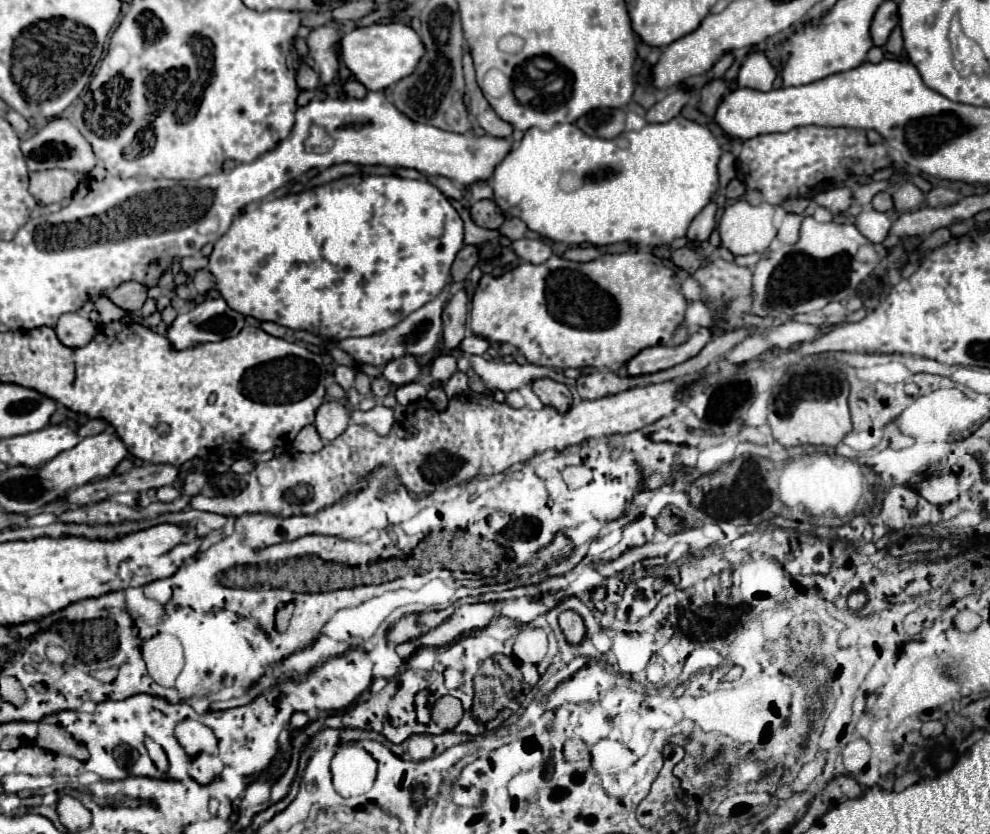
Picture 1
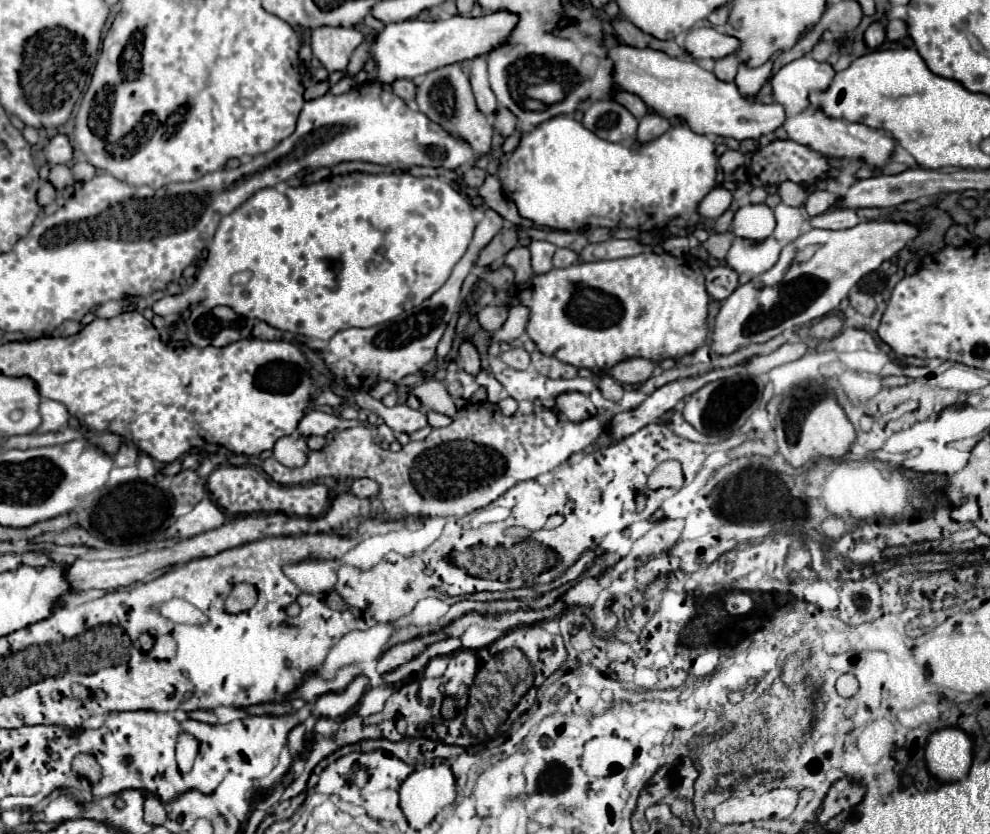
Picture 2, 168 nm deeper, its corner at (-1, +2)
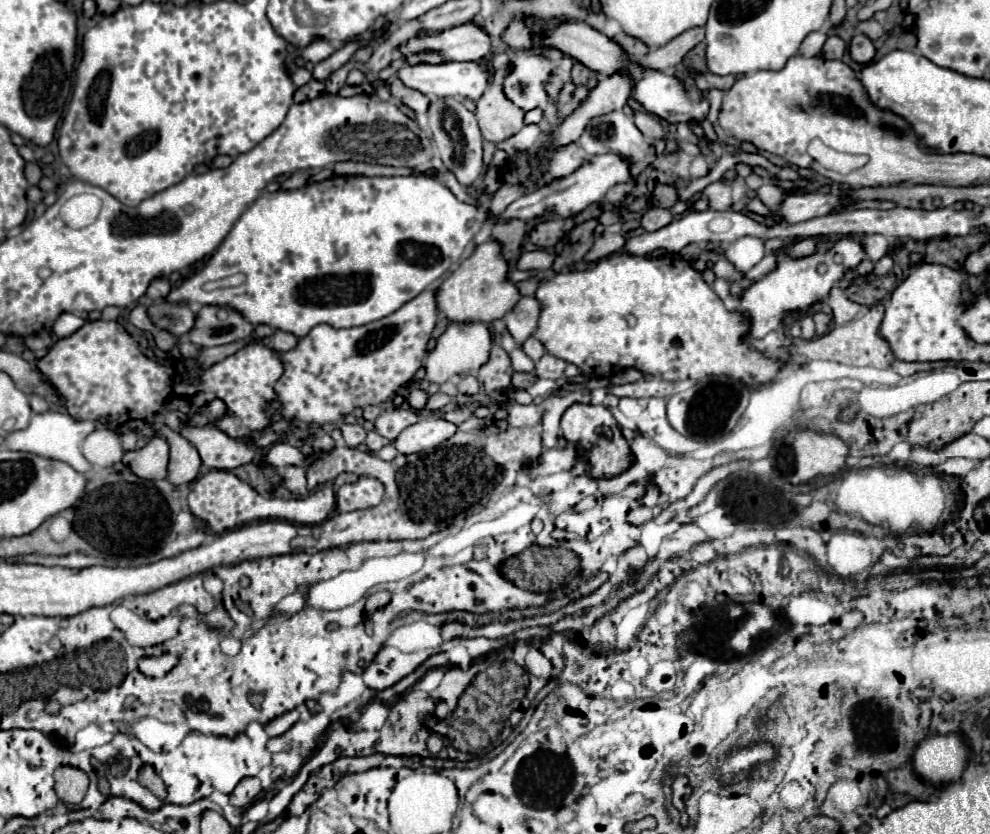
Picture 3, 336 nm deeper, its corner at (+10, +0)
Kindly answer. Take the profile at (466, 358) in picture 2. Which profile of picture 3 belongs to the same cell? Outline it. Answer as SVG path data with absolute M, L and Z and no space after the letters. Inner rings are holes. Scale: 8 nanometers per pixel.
M466 375L466 377L462 377L462 381L458 383L458 391L460 391L462 395L476 395L476 393L480 393L480 383L478 383L476 377Z

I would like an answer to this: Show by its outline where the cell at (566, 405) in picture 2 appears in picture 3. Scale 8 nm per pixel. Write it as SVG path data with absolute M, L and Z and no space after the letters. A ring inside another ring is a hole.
M576 403L562 415L560 427L562 427L564 439L574 443L578 447L576 451L588 461L588 475L590 477L596 477L596 479L606 477L606 479L610 479L610 477L616 477L616 475L620 475L620 473L624 473L626 469L632 467L634 455L632 455L630 445L624 439L620 427L618 427L618 423L616 423L616 419L614 419L614 415L610 413L608 407L604 407L604 405L578 405ZM602 425L608 425L614 431L612 441L606 441L604 437L600 437L596 433L596 429L602 427Z

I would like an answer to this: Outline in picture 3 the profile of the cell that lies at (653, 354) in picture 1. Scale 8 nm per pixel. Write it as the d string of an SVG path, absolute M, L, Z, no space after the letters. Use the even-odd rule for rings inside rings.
M844 237L834 241L832 249L822 251L816 249L810 257L804 259L792 259L788 255L778 257L778 267L768 273L764 279L756 281L750 289L744 291L740 299L740 309L752 315L752 339L762 339L766 333L778 329L782 325L782 317L786 313L796 313L796 311L806 311L812 303L822 301L828 297L834 281L838 281L846 269L856 267L864 259L864 249L858 239ZM834 255L844 255L844 263L834 261Z

